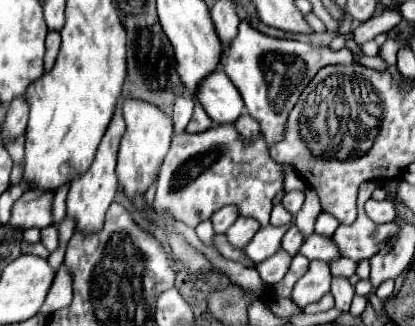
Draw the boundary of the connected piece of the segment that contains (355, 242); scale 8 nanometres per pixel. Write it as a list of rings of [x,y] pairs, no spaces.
[[[363,182],[363,186],[359,186],[357,220],[349,226],[341,224],[333,234],[333,240],[339,246],[341,256],[347,256],[355,262],[367,260],[373,254],[377,254],[397,230],[395,222],[393,224],[375,224],[367,218],[363,204],[371,198],[371,192],[375,190],[375,186],[377,186],[377,182]]]

